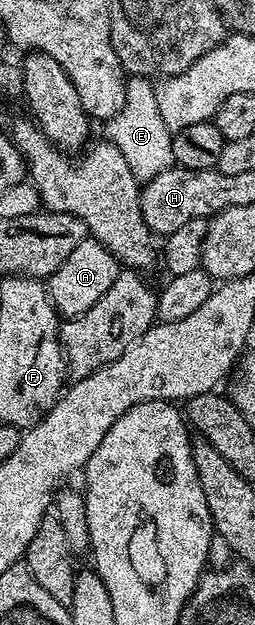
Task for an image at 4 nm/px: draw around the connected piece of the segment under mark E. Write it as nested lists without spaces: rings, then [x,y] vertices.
[[[130,76],[126,82],[124,106],[111,120],[105,121],[105,139],[124,154],[124,162],[128,162],[128,170],[139,182],[156,178],[164,170],[174,164],[172,154],[172,133],[164,126],[164,118],[160,118],[160,109],[156,103],[154,84],[145,76]]]

